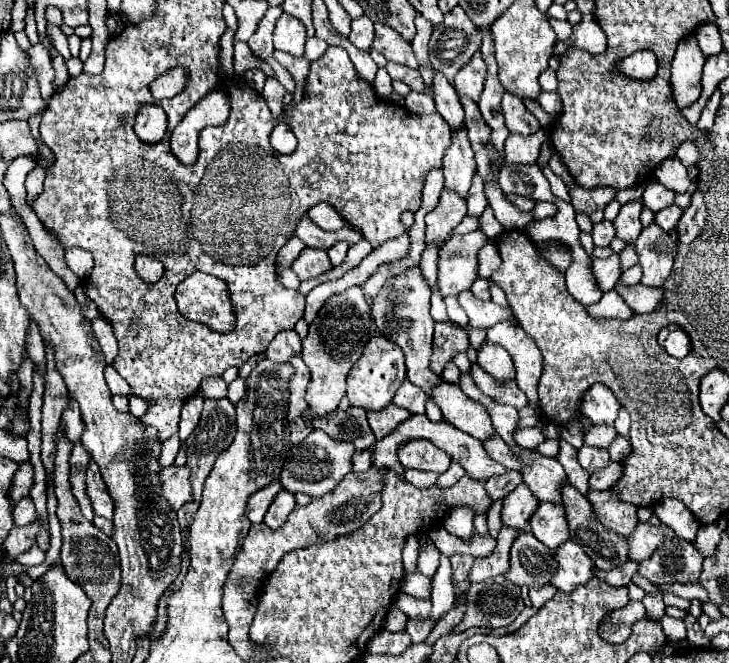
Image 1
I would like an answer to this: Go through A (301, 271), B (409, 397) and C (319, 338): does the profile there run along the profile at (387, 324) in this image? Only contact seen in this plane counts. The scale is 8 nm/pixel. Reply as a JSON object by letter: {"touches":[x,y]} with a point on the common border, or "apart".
{"A":"apart","B":{"touches":[418,386]},"C":{"touches":[370,315]}}

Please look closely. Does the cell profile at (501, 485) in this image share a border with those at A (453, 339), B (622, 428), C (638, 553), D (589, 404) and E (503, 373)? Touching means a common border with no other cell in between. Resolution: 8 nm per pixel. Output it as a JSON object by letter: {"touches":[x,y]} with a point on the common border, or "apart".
{"A":"apart","B":"apart","C":"apart","D":"apart","E":"apart"}

